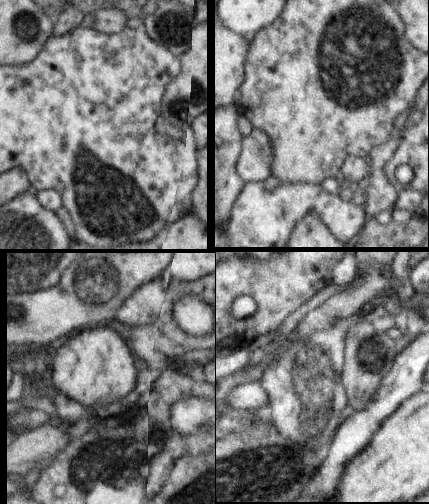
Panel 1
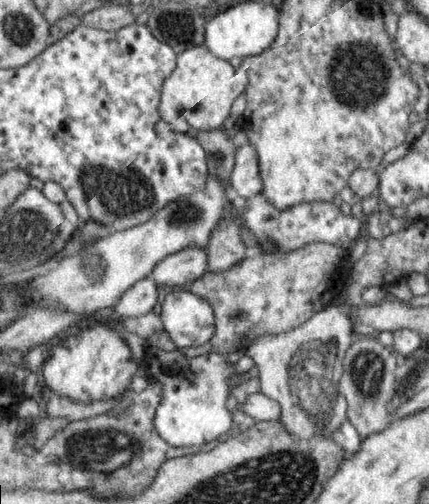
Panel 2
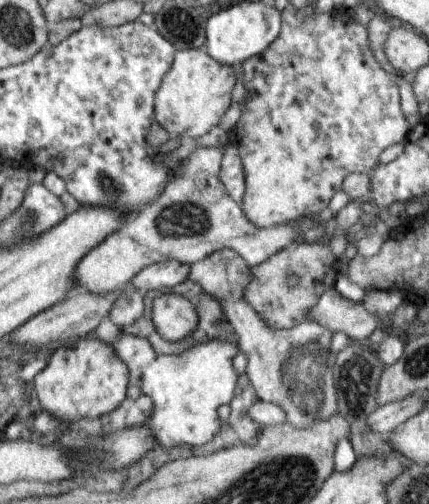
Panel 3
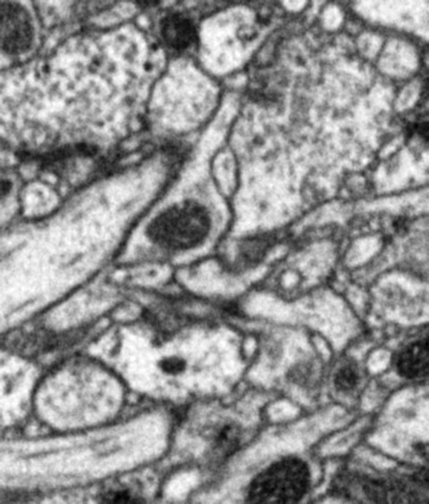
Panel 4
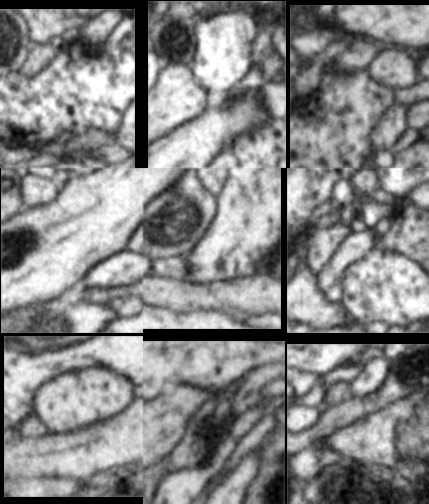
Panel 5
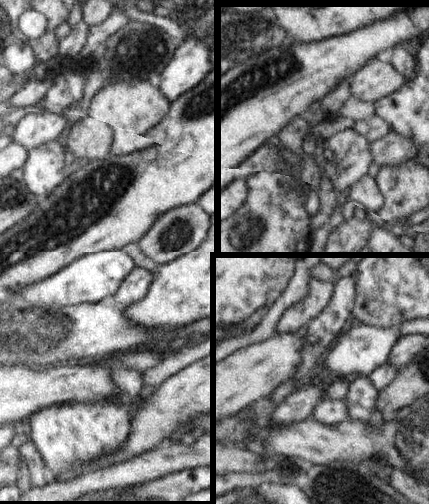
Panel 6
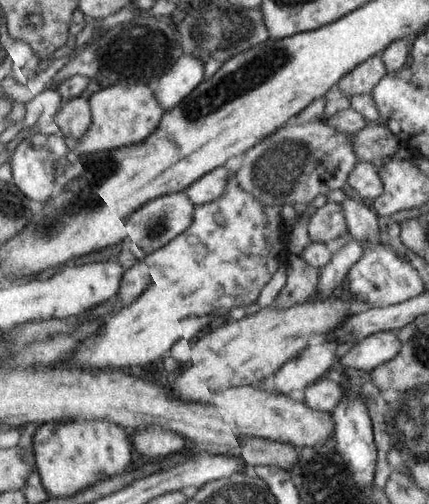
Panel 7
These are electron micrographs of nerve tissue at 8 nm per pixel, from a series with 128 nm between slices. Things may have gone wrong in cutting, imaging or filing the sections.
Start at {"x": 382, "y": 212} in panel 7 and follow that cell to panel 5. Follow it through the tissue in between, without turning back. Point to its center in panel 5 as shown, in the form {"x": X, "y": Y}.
{"x": 427, "y": 165}

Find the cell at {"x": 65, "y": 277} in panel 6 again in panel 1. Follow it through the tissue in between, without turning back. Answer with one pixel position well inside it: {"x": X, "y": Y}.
{"x": 260, "y": 222}

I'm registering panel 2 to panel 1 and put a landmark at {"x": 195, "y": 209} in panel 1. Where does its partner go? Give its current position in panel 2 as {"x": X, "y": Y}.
{"x": 208, "y": 219}

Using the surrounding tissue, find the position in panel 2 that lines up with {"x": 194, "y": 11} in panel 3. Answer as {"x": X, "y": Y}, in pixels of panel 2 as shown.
{"x": 188, "y": 15}

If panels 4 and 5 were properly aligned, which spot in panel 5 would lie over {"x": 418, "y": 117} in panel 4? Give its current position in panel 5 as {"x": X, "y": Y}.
{"x": 421, "y": 121}

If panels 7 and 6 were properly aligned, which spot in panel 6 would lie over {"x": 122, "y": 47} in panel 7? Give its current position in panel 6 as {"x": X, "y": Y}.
{"x": 117, "y": 50}

